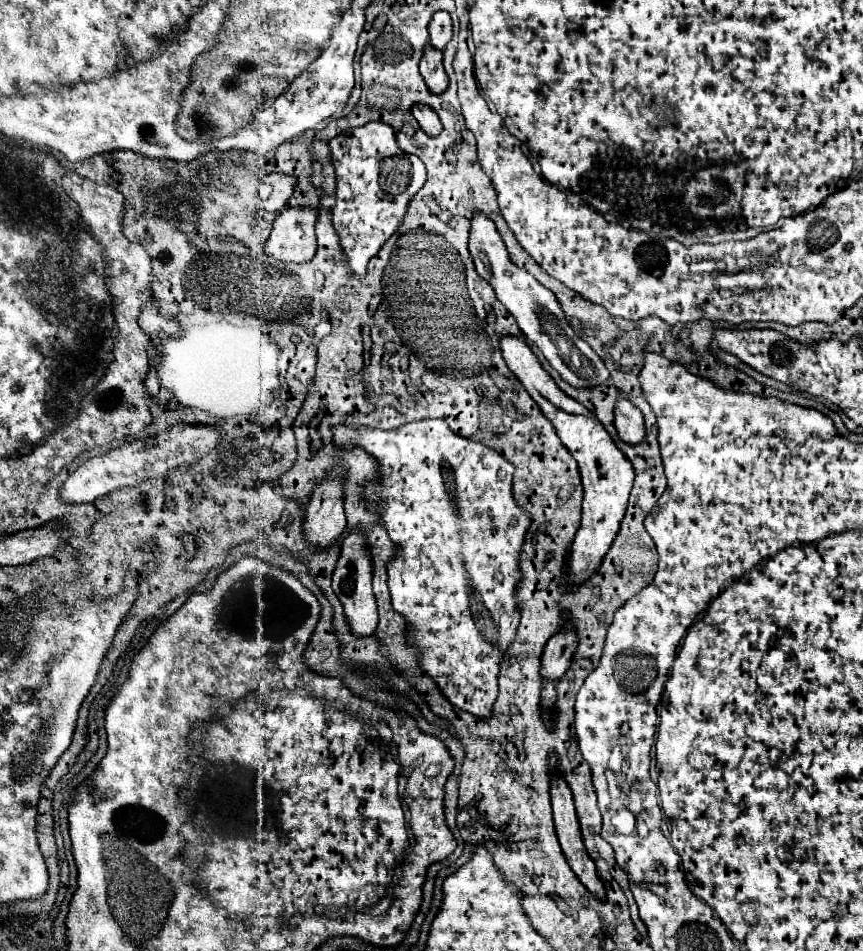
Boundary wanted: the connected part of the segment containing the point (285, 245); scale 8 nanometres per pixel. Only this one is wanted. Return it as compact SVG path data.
M295 206L279 212L271 238L267 242L267 254L281 262L309 262L315 256L315 222L319 208Z

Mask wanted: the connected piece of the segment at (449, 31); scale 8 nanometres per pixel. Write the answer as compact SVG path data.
M439 10L431 16L431 22L429 22L429 40L435 48L445 48L447 42L451 40L453 36L453 26L451 26L451 16L449 12L445 10Z

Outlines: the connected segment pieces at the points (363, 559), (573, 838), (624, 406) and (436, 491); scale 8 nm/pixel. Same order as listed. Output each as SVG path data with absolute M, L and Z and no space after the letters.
M349 532L343 538L341 556L339 556L335 572L333 572L333 590L339 596L339 600L343 602L347 622L349 622L353 634L357 634L357 636L373 634L377 628L377 620L379 620L375 596L371 590L371 578L373 578L373 566L369 560L369 544L361 532Z
M555 776L551 780L551 804L553 804L553 816L555 816L555 828L557 838L563 848L563 854L579 878L579 882L589 888L591 894L595 894L599 900L605 900L605 884L599 878L595 862L589 858L581 832L579 822L573 806L573 794L563 780L563 776Z
M621 398L615 404L615 420L613 420L621 440L627 444L639 444L645 436L645 424L643 424L643 414L641 410L631 404L627 398Z
M443 420L409 422L409 424L405 424L405 426L397 428L397 430L389 430L389 432L373 430L373 428L365 428L365 426L357 428L357 426L337 424L337 426L333 426L333 434L335 434L335 440L337 440L339 446L343 446L343 448L365 448L381 464L381 470L383 470L381 482L369 484L367 500L369 500L369 504L373 508L375 506L381 508L381 520L383 520L383 524L387 524L391 540L397 544L397 556L387 564L391 600L393 600L393 608L407 618L409 646L415 646L417 650L423 652L423 660L419 664L421 670L425 674L429 674L437 682L437 686L441 688L441 692L447 696L447 700L453 706L461 708L465 712L471 712L473 716L477 716L481 720L487 720L491 716L493 702L497 700L497 694L499 694L497 674L499 674L499 662L503 658L501 652L505 652L507 646L511 644L511 640L515 638L517 624L519 624L519 610L517 610L517 600L515 600L517 580L521 580L519 550L521 550L525 534L529 530L529 514L525 510L521 510L517 506L517 502L513 500L513 490L511 490L511 480L513 480L513 472L515 472L513 464L509 460L505 460L499 452L493 452L493 448L487 448L483 444L461 438L459 434L449 430L449 426Z

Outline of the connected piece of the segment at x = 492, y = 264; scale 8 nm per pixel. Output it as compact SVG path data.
M473 212L473 216L471 216L469 252L473 256L479 276L483 276L493 286L497 298L513 314L521 332L541 348L541 352L545 354L549 364L559 372L559 376L565 382L569 382L575 388L593 388L593 386L599 386L601 382L609 380L609 370L605 368L603 360L569 326L555 294L551 290L547 290L545 286L541 286L527 270L515 266L509 260L507 248L501 240L493 220L483 216L481 212Z

